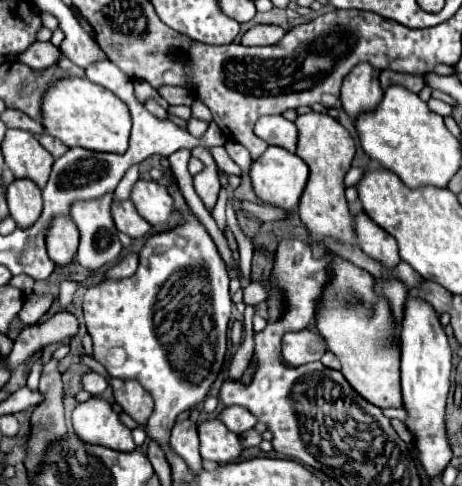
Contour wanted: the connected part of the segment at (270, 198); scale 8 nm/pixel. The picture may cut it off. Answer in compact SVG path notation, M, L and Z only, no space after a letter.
M268 147L250 167L250 179L254 185L254 193L268 205L294 211L298 207L300 195L308 181L308 165L294 153L284 151L282 147Z

